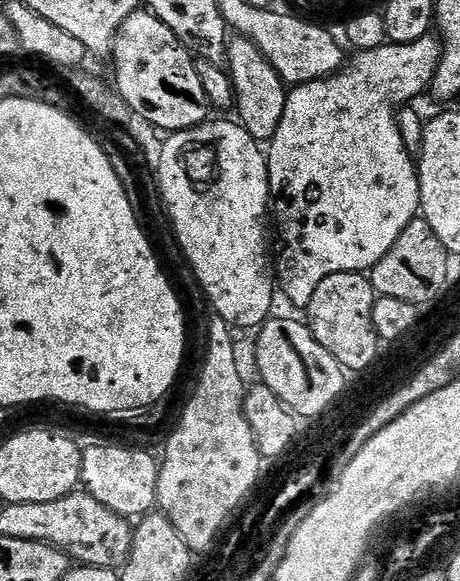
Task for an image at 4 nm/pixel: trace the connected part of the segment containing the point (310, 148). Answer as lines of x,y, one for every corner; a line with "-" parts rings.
430,33
422,37
419,41
411,41
410,43
390,43
386,41
379,49
367,49
366,51
358,51
342,66
340,71
335,74
327,76
326,79
316,79
310,83
298,83
285,96
285,108
283,109
283,117
279,121
279,129
275,129
272,139
267,143
267,156
269,163
269,177
270,177
270,195
271,200
271,215
274,219
277,218
277,235
281,238
281,260
276,260
275,275
279,280
280,294
285,294
295,306
301,309
308,308
311,297
315,297
315,289
319,285
319,281
323,281
326,277
331,277
331,273
351,273
352,271
358,273
365,273
372,269
377,262
383,257
387,257
387,249
391,249
391,245
395,245
395,241
399,241
399,233
403,233
403,229
407,229
407,225
412,219
418,218
421,209
421,194
419,193
419,181
417,180
417,169
415,166
414,156
410,155
408,149
403,145
403,137
399,133
399,125
397,124
397,112
402,105
412,104
413,99
417,99
421,94
428,92
433,85
433,78
437,72
437,63
441,59
441,40
436,34

